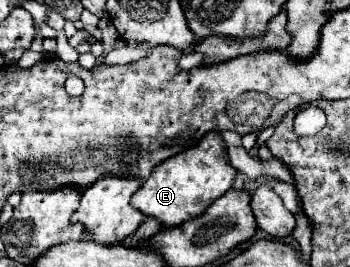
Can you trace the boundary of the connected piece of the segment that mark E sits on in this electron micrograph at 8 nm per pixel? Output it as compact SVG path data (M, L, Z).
M208 132L200 144L164 160L156 166L150 178L132 196L132 206L144 216L152 216L162 222L164 228L180 226L186 220L198 218L204 210L222 194L226 194L236 178L236 170L226 160L226 144L220 132Z

